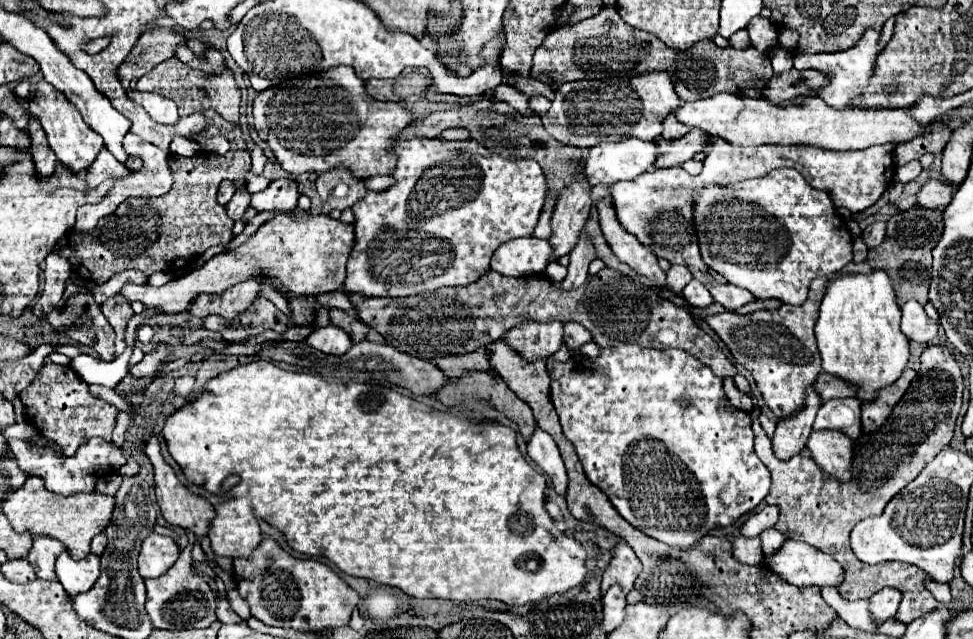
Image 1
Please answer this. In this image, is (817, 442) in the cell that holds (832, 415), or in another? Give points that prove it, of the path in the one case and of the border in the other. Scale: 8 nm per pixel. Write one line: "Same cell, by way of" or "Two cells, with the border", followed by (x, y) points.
Two cells, with the border (813, 430), (831, 429), (834, 431), (840, 431), (840, 433), (844, 433), (844, 435), (847, 435), (848, 437), (854, 439)

